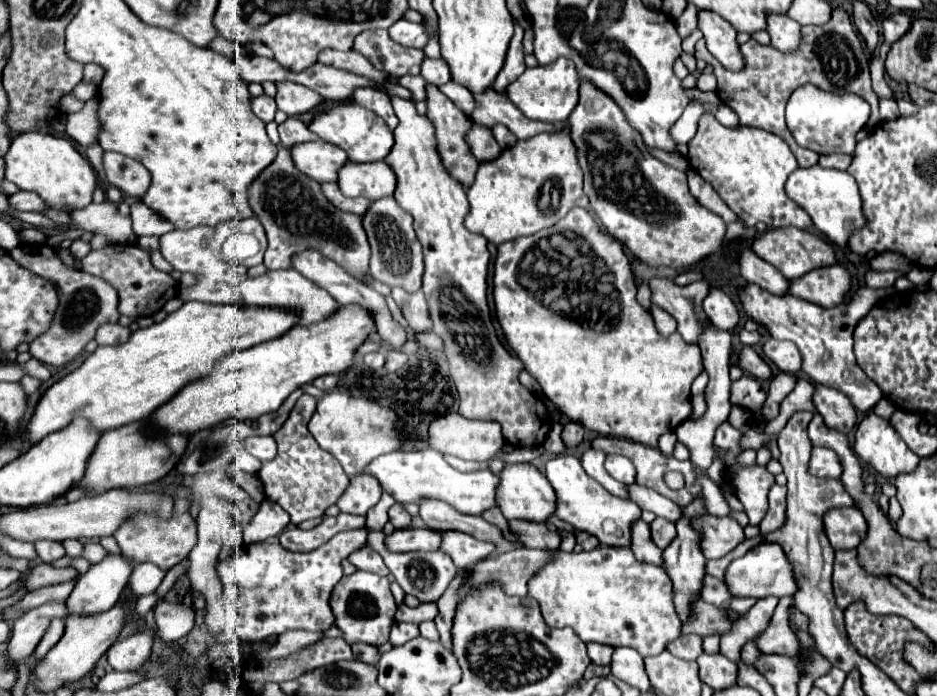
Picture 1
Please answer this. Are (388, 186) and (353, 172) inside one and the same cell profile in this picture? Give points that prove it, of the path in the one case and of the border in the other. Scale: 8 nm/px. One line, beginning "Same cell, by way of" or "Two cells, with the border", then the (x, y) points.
Same cell, by way of (382, 179)

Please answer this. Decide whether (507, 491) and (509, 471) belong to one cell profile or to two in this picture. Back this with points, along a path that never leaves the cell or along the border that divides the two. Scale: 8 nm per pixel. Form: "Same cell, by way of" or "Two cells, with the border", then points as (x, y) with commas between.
Same cell, by way of (511, 481)

